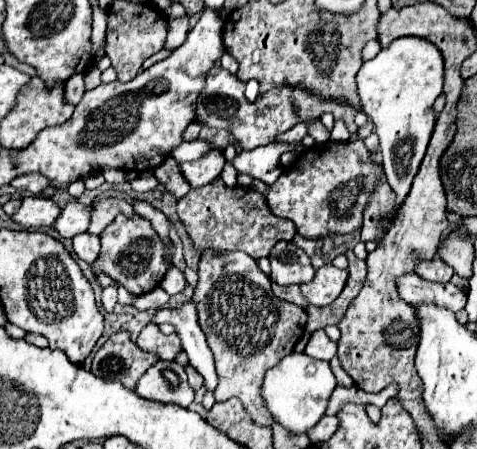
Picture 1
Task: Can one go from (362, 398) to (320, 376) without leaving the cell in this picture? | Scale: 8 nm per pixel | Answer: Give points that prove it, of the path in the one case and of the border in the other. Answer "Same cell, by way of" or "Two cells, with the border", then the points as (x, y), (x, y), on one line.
Two cells, with the border (326, 415), (327, 406), (329, 405), (331, 399), (331, 394), (335, 391), (335, 388), (338, 385)

